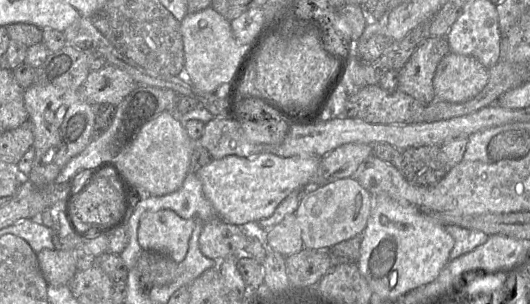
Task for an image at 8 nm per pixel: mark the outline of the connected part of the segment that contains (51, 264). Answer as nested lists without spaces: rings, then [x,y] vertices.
[[[43,249],[36,253],[40,270],[48,285],[66,285],[76,273],[75,258],[70,250]]]

